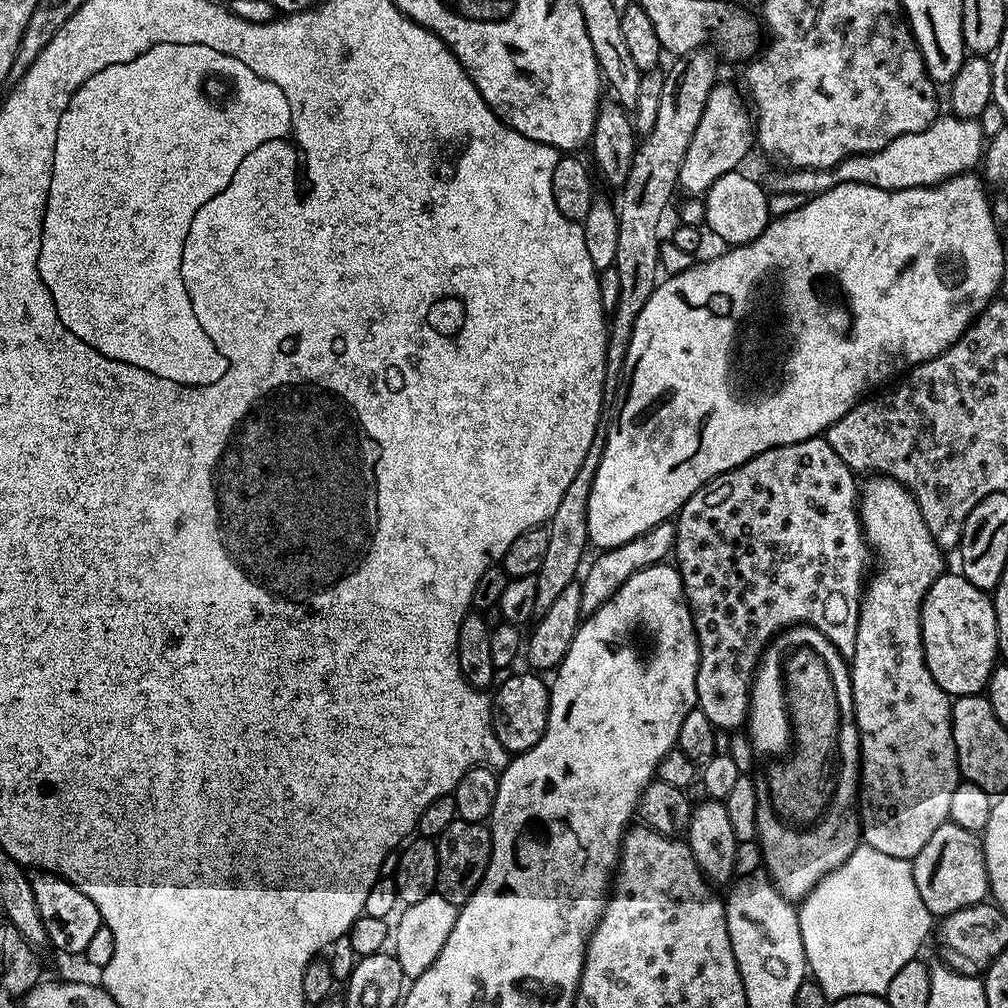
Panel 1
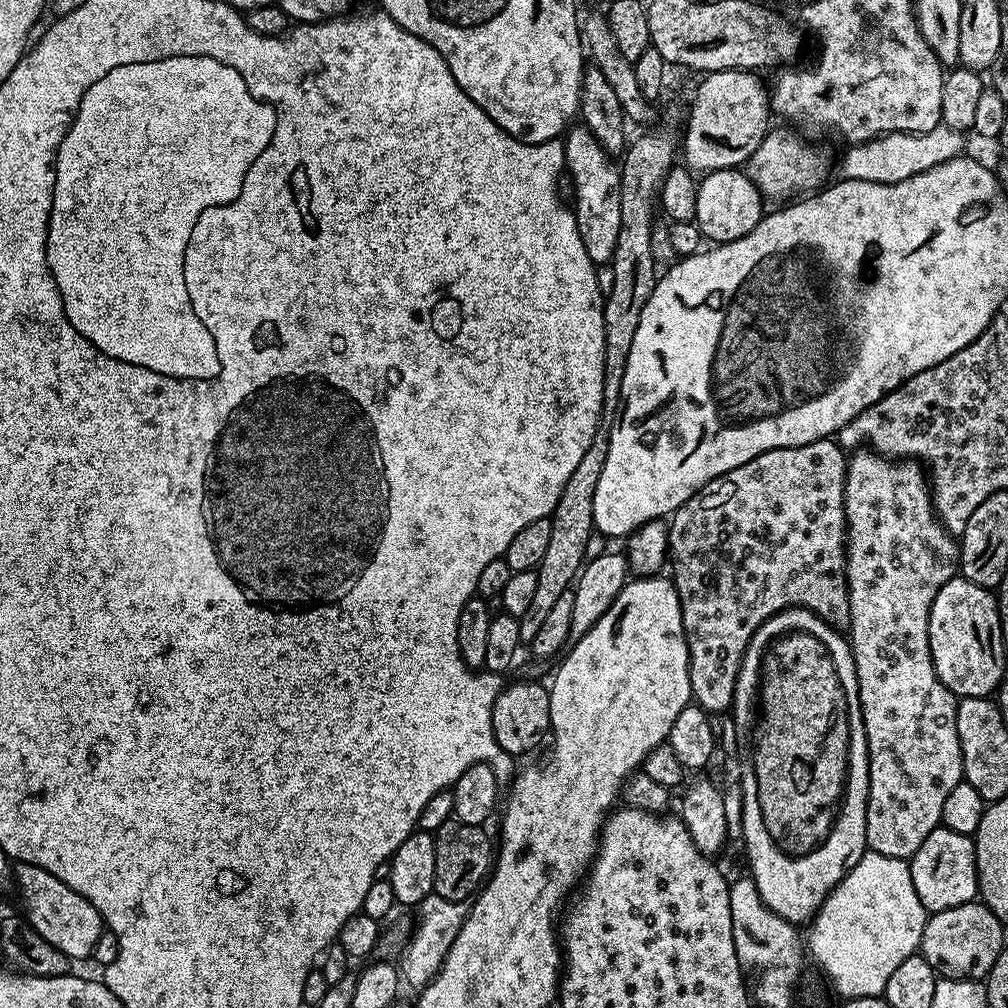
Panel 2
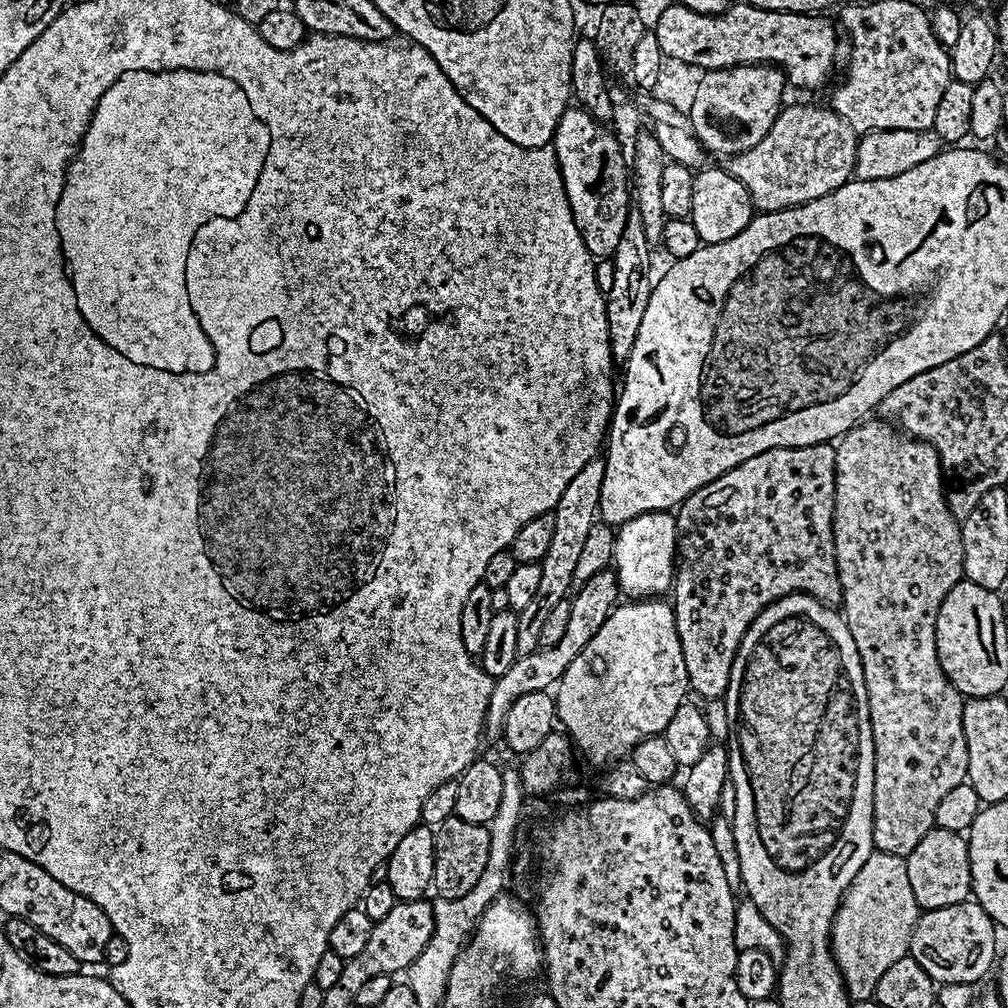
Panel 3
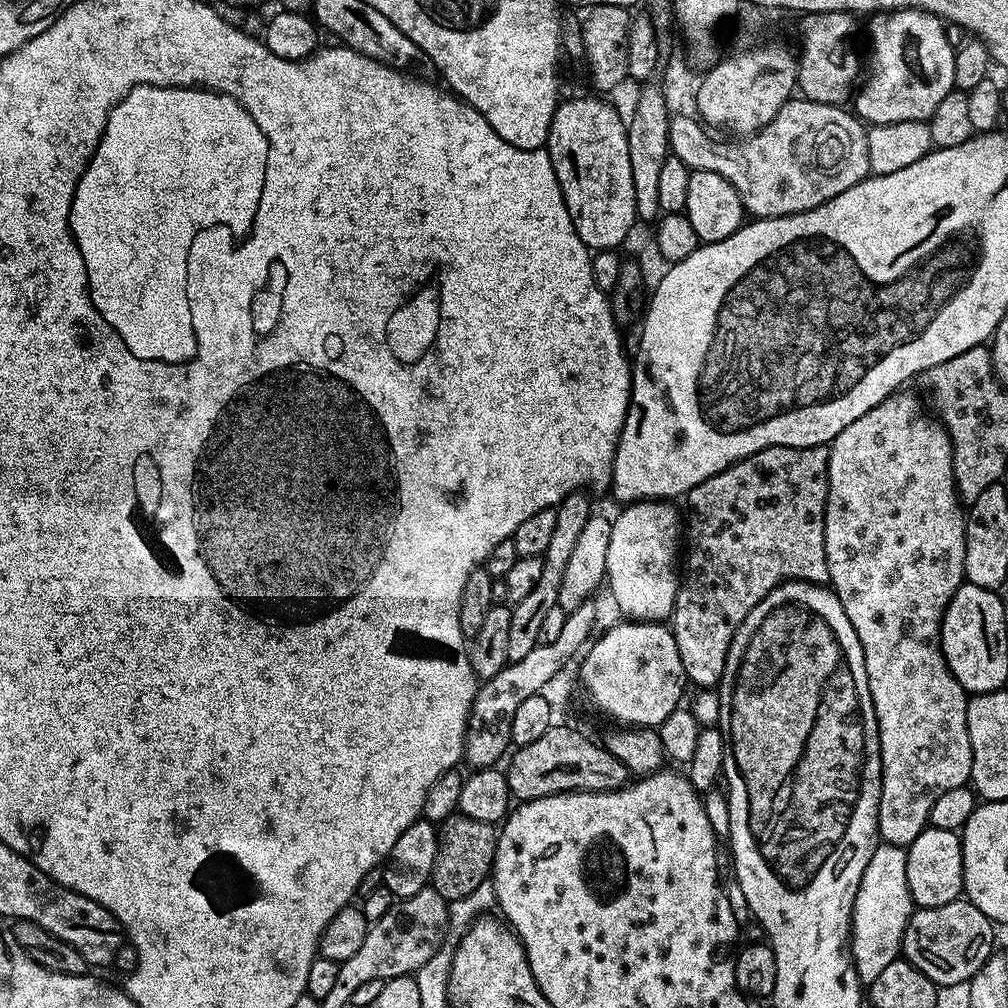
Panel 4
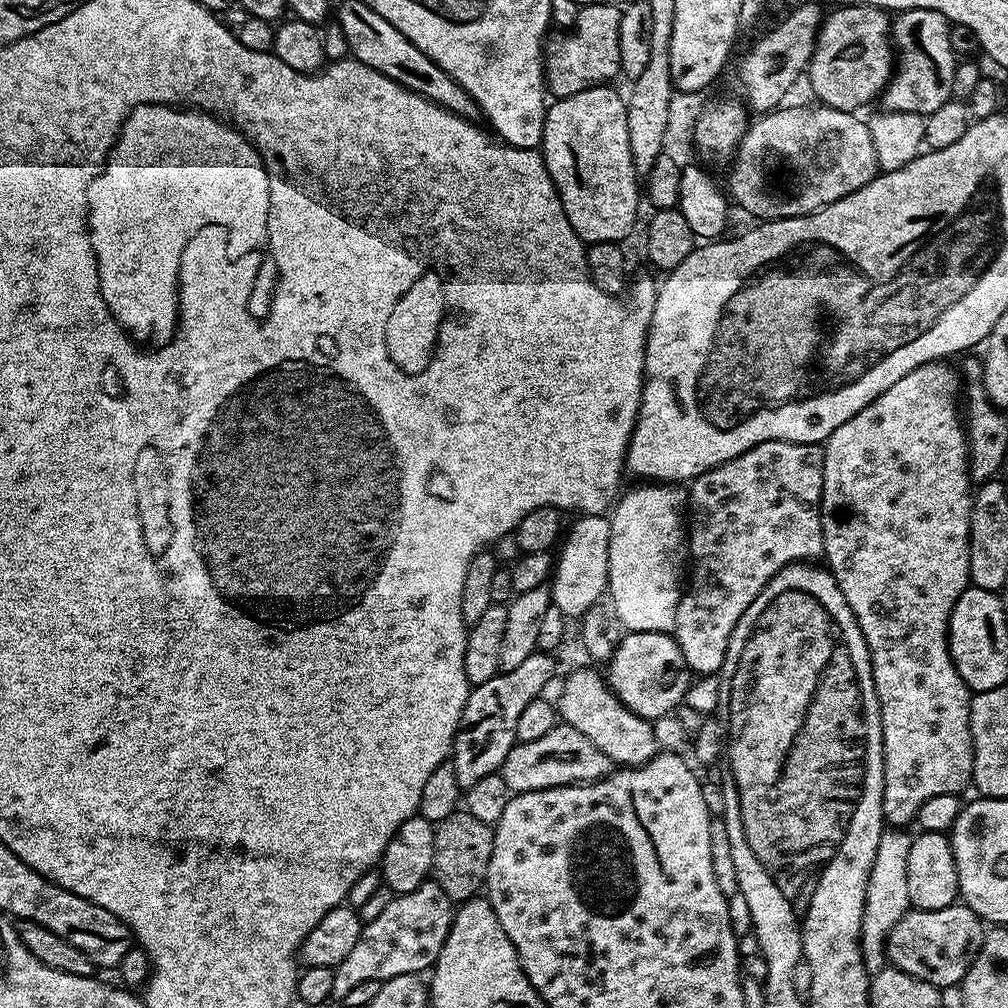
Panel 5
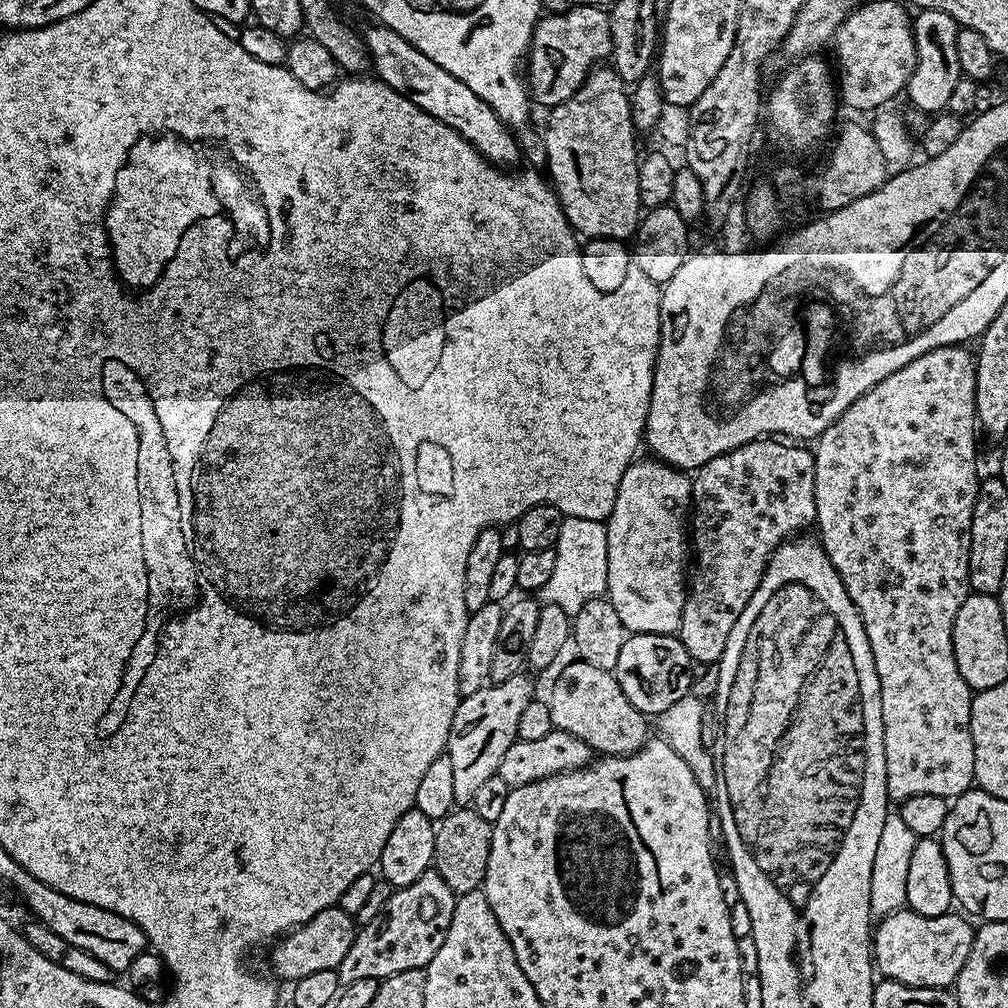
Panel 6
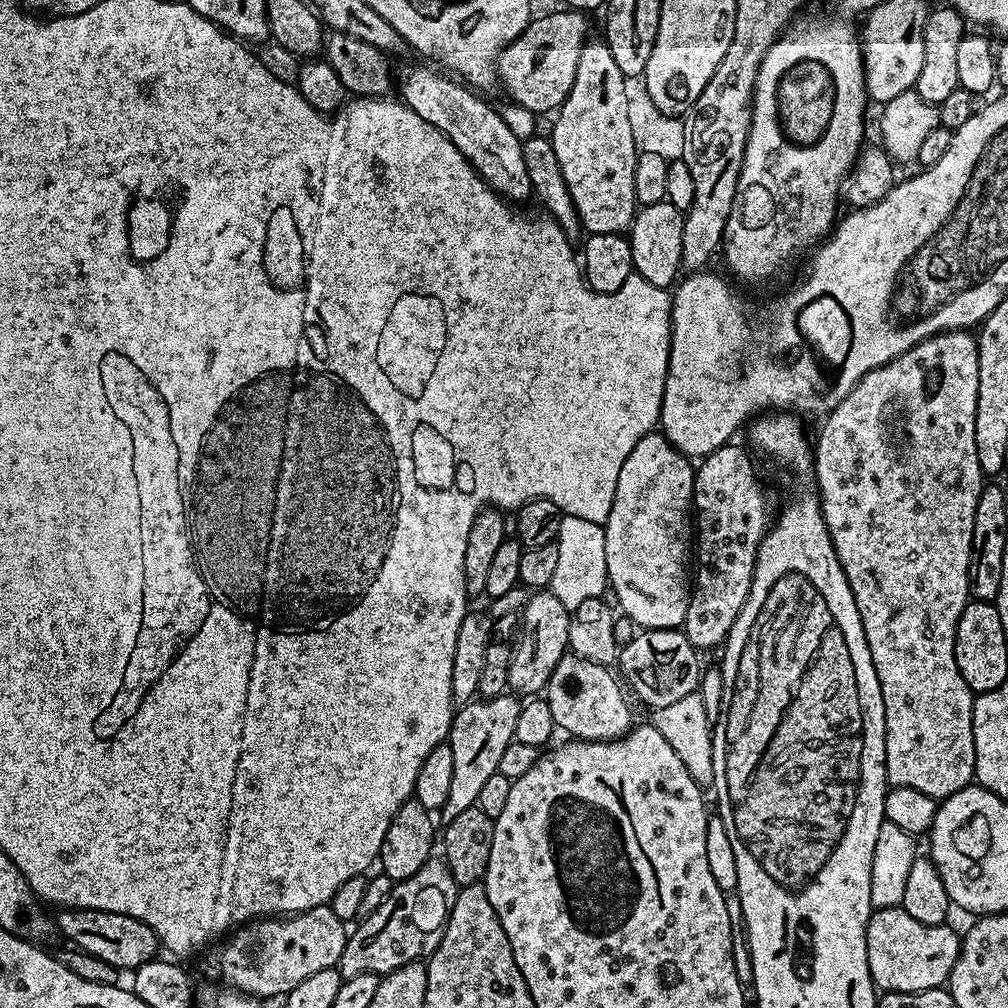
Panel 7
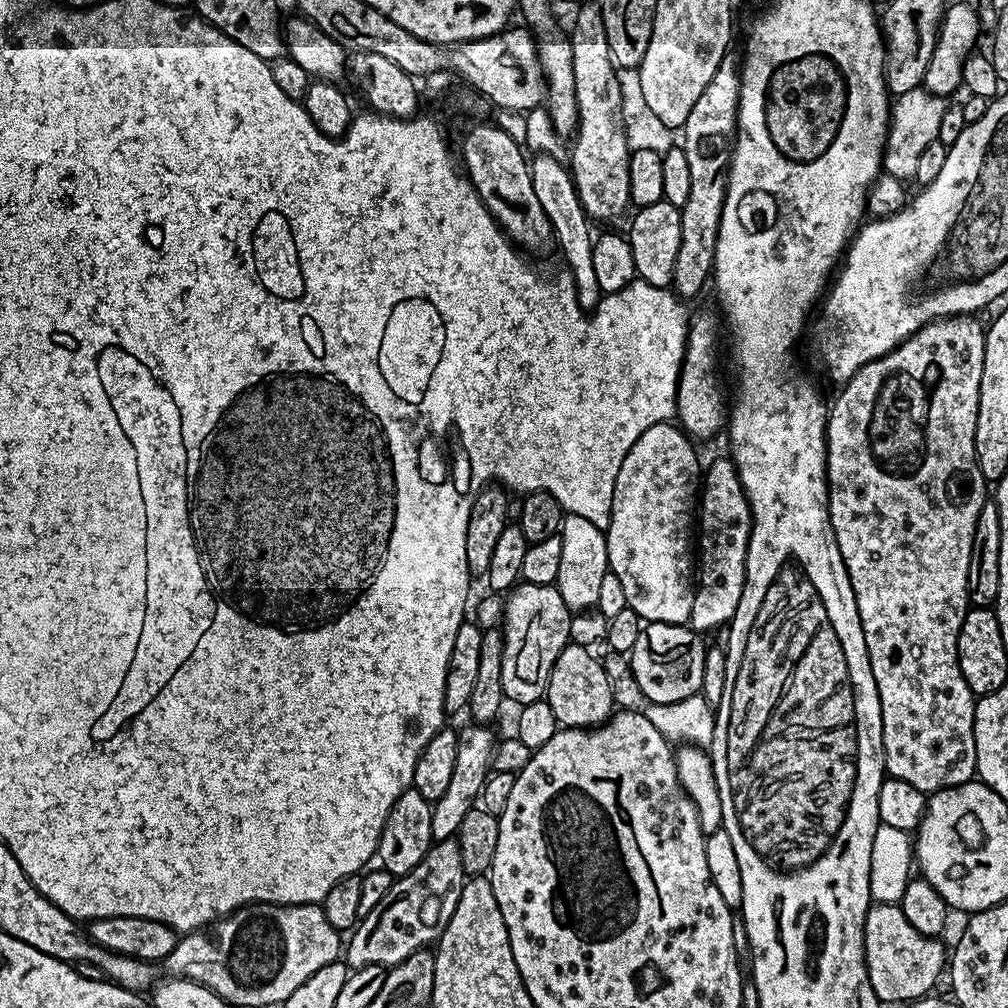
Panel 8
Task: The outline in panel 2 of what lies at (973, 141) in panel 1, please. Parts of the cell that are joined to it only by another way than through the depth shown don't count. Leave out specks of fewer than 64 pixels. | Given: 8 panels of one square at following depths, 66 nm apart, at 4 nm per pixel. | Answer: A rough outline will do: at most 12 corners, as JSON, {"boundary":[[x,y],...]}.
{"boundary":[[945,124],[851,145],[845,180],[893,184],[965,151]]}

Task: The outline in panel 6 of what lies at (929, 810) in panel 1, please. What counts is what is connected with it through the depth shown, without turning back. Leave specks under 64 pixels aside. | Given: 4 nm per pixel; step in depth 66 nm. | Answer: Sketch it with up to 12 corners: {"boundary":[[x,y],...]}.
{"boundary":[[976,362],[819,436],[815,527],[870,642],[888,799],[974,774],[952,631]]}

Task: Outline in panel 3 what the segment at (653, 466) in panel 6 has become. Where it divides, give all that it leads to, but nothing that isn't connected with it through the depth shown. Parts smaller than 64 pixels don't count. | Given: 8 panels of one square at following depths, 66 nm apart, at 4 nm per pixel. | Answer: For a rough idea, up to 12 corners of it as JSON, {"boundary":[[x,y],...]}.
{"boundary":[[647,512],[615,529],[616,582],[628,598],[674,584],[676,517]]}

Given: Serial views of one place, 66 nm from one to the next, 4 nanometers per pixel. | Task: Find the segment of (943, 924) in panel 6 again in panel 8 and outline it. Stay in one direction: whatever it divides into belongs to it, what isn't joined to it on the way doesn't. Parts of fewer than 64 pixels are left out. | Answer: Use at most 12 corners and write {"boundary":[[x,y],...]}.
{"boundary":[[873,903],[864,961],[881,1005],[921,1000],[946,972],[943,939]]}

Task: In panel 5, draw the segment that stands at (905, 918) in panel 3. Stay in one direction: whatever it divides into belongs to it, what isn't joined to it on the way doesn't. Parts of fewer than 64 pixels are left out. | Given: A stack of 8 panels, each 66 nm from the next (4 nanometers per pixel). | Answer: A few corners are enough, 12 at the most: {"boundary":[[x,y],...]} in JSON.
{"boundary":[[884,831],[860,931],[870,974],[886,967],[888,936],[910,910],[912,836]]}

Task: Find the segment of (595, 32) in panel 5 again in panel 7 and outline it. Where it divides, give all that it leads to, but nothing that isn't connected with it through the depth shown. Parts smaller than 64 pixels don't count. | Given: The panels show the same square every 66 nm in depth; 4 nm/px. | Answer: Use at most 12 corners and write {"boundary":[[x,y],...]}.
{"boundary":[[583,11],[529,20],[496,58],[528,112],[555,113],[589,39]]}

